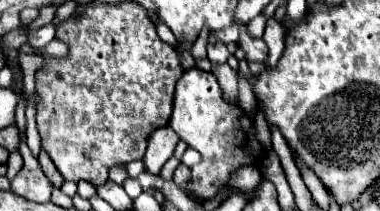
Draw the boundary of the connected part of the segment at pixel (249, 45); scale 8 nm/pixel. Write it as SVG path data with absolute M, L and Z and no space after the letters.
M242 23L240 25L240 37L238 37L238 47L246 53L246 61L258 61L264 63L268 57L268 47L264 43L264 39L256 39L248 33L248 25Z

